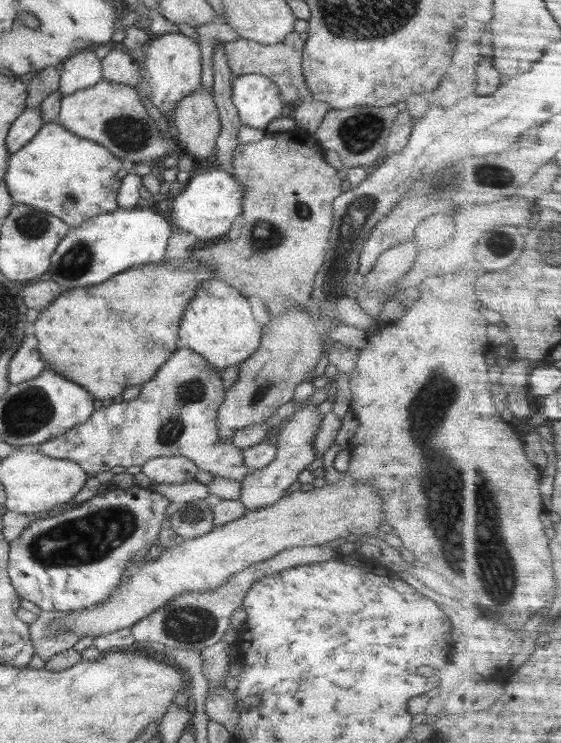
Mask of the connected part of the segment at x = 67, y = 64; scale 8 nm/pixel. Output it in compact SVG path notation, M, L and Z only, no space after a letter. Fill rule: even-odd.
M86 47L60 63L58 91L62 96L94 86L102 80L101 60L94 53L94 47Z

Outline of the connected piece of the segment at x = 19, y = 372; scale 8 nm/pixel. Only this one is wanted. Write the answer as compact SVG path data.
M26 334L22 344L10 359L8 380L10 384L20 384L36 378L44 370L44 364L38 356L38 342L34 336Z

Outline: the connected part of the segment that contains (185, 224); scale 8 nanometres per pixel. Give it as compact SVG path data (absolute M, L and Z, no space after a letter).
M214 170L206 174L196 174L186 182L186 190L180 192L175 198L171 198L171 209L167 214L170 224L182 228L187 237L198 238L207 241L223 238L240 218L243 208L243 197L245 188L238 183L238 179L225 172L225 170Z

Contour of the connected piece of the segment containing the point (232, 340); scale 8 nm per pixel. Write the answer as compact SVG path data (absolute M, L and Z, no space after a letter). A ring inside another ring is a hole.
M208 279L198 283L198 292L186 305L180 320L180 343L210 362L216 371L239 365L260 345L261 327L252 315L247 297L225 281Z

